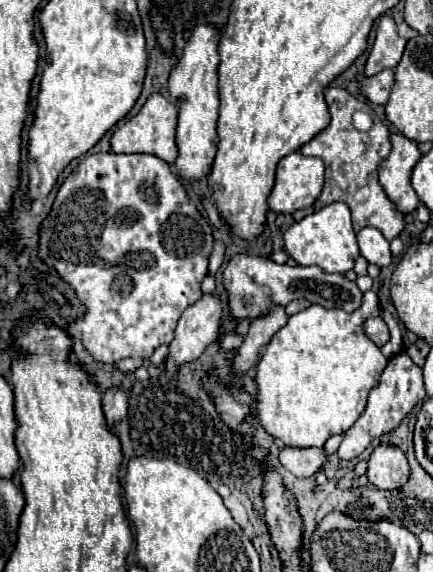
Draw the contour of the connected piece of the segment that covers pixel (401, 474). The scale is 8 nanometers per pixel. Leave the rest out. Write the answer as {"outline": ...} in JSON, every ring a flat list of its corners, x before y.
{"outline":[[379,444,369,456,367,478,379,490,397,490,409,480,405,454,391,444]]}

